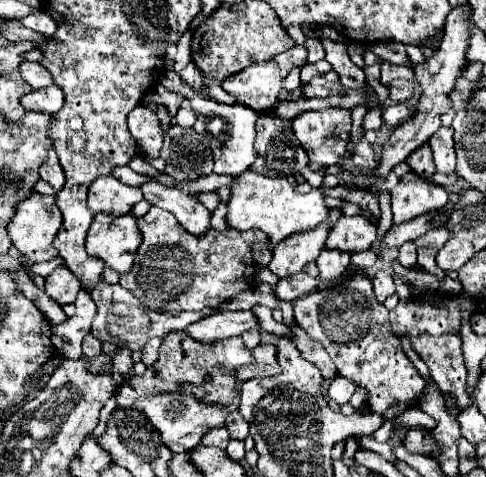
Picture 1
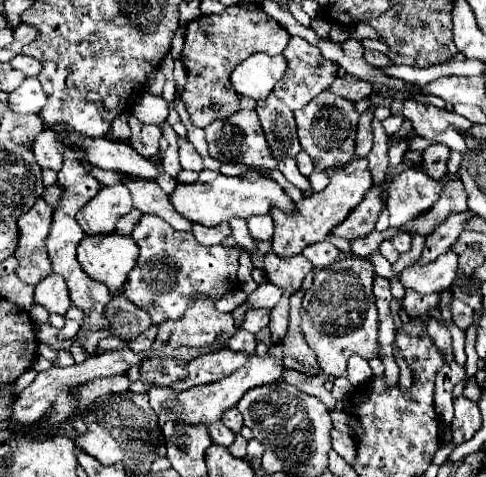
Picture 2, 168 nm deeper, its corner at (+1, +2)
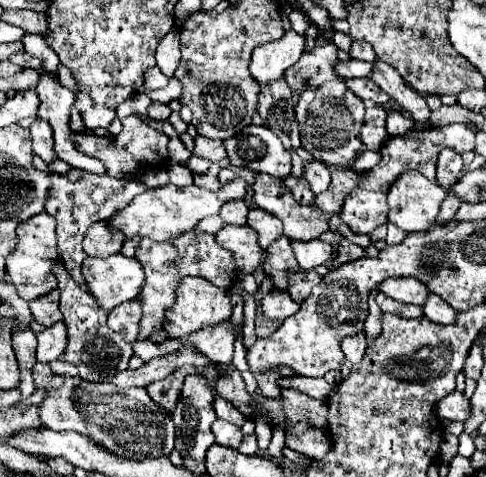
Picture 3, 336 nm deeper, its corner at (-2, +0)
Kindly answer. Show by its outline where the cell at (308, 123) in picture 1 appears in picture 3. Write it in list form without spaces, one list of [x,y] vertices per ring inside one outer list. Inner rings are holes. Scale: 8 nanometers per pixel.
[[[340,79],[318,87],[318,91],[306,91],[296,105],[296,121],[300,129],[302,147],[312,153],[314,159],[328,167],[348,167],[362,149],[360,129],[364,125],[364,103],[356,97]]]

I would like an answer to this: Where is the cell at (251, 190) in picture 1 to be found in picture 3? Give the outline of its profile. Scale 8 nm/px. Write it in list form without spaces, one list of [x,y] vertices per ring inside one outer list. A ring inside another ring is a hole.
[[[240,177],[234,181],[222,183],[220,189],[216,191],[208,191],[198,185],[178,187],[178,185],[168,183],[156,191],[144,191],[136,195],[130,205],[126,205],[120,213],[116,213],[116,217],[112,217],[112,225],[116,229],[122,229],[128,239],[138,235],[138,237],[150,237],[156,241],[164,241],[170,235],[182,235],[186,231],[192,231],[198,225],[198,221],[204,217],[218,215],[224,203],[236,201],[236,199],[244,201],[246,191],[248,191],[248,183]]]

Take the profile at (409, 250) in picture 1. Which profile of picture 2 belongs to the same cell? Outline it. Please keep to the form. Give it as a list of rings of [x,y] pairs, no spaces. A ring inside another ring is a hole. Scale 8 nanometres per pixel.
[[[399,233],[399,235],[395,235],[395,237],[391,239],[391,243],[393,243],[393,247],[395,247],[399,253],[405,253],[405,251],[411,249],[411,235],[409,235],[409,233]]]

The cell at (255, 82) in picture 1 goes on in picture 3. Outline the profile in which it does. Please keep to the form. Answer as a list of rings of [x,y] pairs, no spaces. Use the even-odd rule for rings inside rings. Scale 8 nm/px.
[[[286,31],[284,39],[278,43],[264,43],[252,51],[250,75],[260,85],[268,85],[280,79],[284,71],[302,55],[306,47],[306,37],[294,31]]]

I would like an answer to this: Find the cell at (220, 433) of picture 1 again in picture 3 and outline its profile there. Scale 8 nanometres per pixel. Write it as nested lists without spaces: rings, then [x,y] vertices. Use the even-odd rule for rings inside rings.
[[[216,419],[212,423],[212,431],[216,435],[216,443],[230,447],[230,449],[238,449],[240,441],[242,441],[242,431],[238,427],[234,427],[232,423],[226,423],[222,419]]]

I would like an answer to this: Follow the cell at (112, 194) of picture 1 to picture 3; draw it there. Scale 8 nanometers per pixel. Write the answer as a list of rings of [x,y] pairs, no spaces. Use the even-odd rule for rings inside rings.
[[[98,221],[92,227],[88,227],[88,231],[86,231],[84,251],[90,257],[114,255],[114,253],[120,253],[124,239],[126,237],[122,235],[120,229],[110,227],[110,223],[106,223],[106,221]]]

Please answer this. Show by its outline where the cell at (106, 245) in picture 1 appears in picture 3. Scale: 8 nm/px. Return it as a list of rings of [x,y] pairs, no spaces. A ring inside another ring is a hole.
[[[122,253],[104,259],[86,257],[82,275],[98,305],[106,311],[112,311],[124,301],[132,301],[144,285],[144,269],[138,259],[124,257]]]

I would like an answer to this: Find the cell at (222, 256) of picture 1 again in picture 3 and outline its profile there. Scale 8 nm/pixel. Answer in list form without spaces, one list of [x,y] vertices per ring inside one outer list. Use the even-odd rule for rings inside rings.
[[[186,231],[182,235],[166,239],[162,243],[152,241],[152,239],[142,239],[140,247],[136,251],[136,259],[142,263],[142,267],[146,271],[144,287],[142,287],[140,295],[136,297],[142,303],[142,321],[140,321],[138,339],[146,339],[152,331],[162,329],[166,311],[174,305],[176,289],[180,287],[184,277],[188,277],[188,275],[202,277],[216,287],[224,287],[224,291],[230,291],[230,287],[238,279],[234,253],[218,247],[218,243],[214,243],[214,235],[202,233],[202,231]]]

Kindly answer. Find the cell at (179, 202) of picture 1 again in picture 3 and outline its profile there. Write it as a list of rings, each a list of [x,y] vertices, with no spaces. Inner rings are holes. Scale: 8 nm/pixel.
[[[224,225],[216,233],[216,243],[228,251],[234,251],[234,259],[238,263],[238,271],[254,273],[254,269],[262,261],[262,249],[258,247],[254,231],[248,225]]]

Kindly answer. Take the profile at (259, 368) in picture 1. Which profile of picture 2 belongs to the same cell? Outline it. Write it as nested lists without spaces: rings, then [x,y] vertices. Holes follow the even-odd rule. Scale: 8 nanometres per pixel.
[[[221,349],[215,353],[207,353],[207,355],[199,355],[195,361],[191,361],[187,365],[187,377],[175,385],[169,385],[171,389],[175,389],[177,393],[187,391],[191,387],[197,385],[207,385],[213,381],[219,381],[227,375],[231,375],[237,367],[247,363],[247,355],[241,353],[233,353],[231,349]]]

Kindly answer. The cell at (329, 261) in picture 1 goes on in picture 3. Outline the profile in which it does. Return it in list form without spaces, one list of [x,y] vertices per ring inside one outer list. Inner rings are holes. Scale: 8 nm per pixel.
[[[322,239],[310,243],[292,243],[294,255],[302,269],[314,269],[316,265],[326,265],[332,259],[332,247]]]

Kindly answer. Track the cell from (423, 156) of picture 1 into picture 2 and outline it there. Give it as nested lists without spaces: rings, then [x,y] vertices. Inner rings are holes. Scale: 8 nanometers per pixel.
[[[431,145],[423,151],[423,173],[429,177],[441,179],[447,175],[447,163],[451,157],[451,149],[447,145]]]

